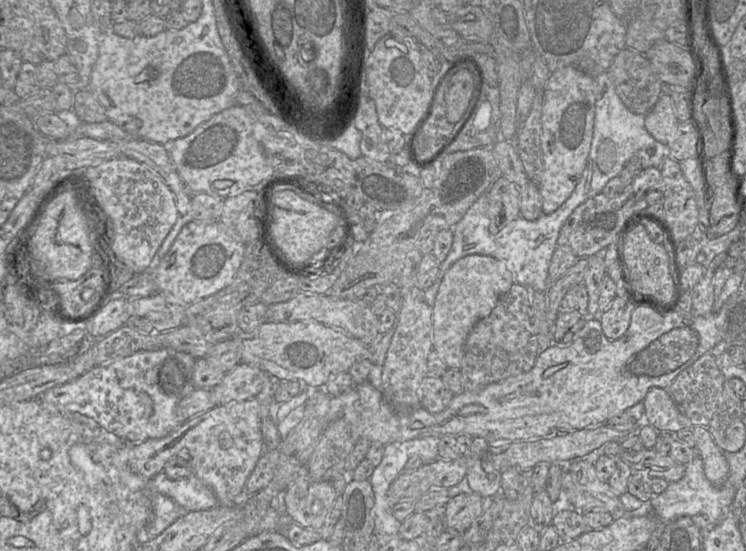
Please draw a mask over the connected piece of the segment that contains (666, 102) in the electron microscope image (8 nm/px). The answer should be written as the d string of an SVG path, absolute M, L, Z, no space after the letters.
M661 94L654 107L645 115L647 131L663 144L672 143L678 127L673 99L668 94Z

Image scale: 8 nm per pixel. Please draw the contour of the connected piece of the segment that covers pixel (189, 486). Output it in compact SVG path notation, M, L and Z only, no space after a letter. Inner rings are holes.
M164 472L151 479L151 489L175 500L184 511L202 510L218 505L212 489L195 473L187 477L173 479Z

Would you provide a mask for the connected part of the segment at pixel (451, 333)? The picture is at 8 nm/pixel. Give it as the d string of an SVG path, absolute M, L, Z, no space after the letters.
M473 254L457 260L445 273L437 292L433 311L433 349L448 368L460 369L468 335L473 326L487 317L500 297L515 283L506 265L490 256Z

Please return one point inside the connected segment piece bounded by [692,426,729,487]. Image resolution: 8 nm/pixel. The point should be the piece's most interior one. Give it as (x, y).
(716, 468)

